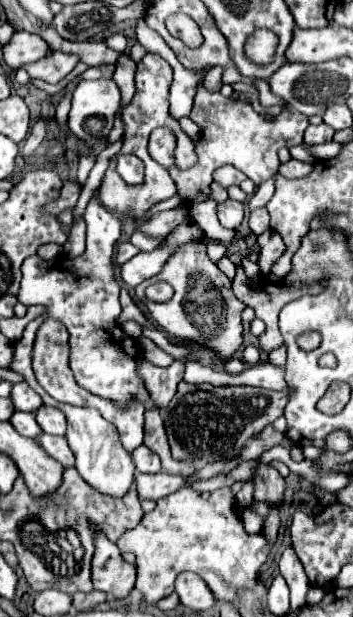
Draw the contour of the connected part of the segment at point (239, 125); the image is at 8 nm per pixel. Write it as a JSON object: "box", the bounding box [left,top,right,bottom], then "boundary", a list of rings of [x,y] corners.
{"box":[170,82,308,208],"boundary":[[[202,82],[196,88],[194,106],[190,112],[190,118],[200,126],[202,134],[196,142],[196,164],[184,172],[170,174],[176,182],[176,194],[182,198],[184,208],[192,208],[204,200],[212,198],[210,182],[216,168],[220,166],[234,166],[242,170],[256,186],[266,182],[280,166],[276,152],[284,146],[302,144],[302,134],[308,128],[308,118],[304,114],[296,114],[290,110],[282,110],[280,116],[276,116],[274,122],[264,120],[260,114],[254,112],[250,104],[242,104],[240,100],[224,98],[220,92],[208,92]]]}

